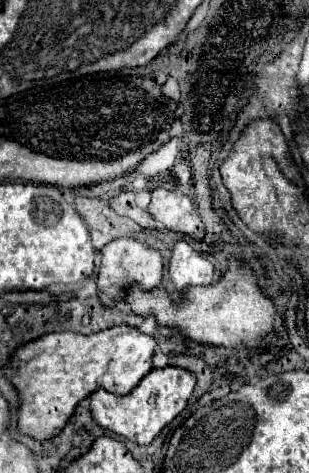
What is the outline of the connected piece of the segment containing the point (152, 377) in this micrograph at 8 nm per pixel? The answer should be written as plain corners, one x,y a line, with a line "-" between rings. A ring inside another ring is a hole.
163,367
147,373
141,383
129,395
113,395
105,389
97,389
91,395
93,419
113,433
127,437
133,443
149,445
165,425
169,425
185,407
195,389
195,375
181,367

